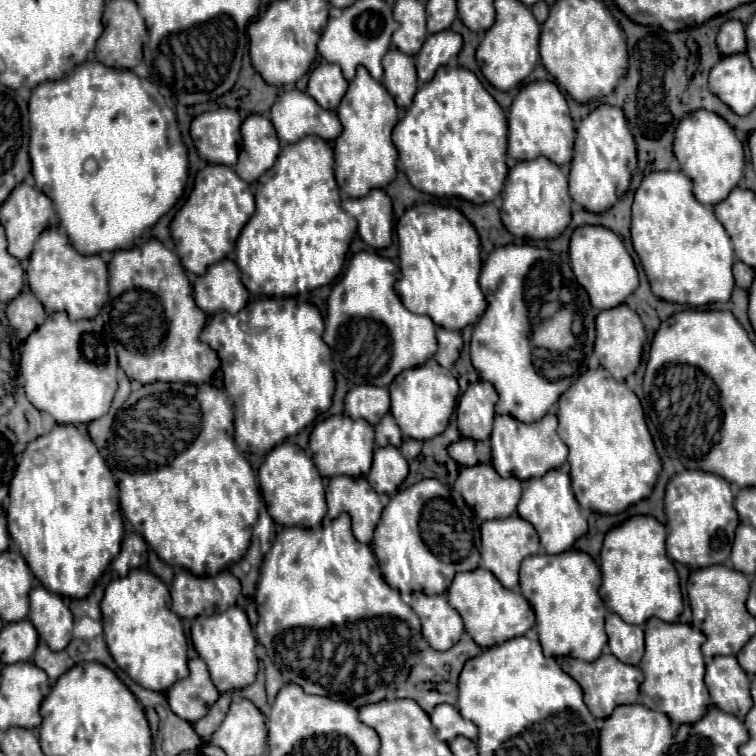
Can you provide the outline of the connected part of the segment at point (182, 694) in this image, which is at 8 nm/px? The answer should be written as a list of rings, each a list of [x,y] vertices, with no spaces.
[[[192,658],[188,660],[188,668],[190,668],[190,676],[176,682],[166,692],[166,696],[172,712],[194,724],[218,700],[220,692],[216,692],[216,686],[210,680],[210,672],[204,660]]]

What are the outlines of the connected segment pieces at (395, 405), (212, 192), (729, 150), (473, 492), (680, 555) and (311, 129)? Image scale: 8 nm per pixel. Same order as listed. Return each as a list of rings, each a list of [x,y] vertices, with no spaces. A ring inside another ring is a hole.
[[[430,358],[426,364],[414,366],[396,376],[396,380],[390,384],[390,400],[390,412],[394,414],[402,434],[414,440],[428,440],[446,430],[448,420],[456,408],[458,382],[450,374],[450,370],[442,368],[440,364],[436,364],[434,358]]]
[[[208,164],[206,168],[198,170],[188,200],[170,222],[170,234],[176,244],[176,254],[182,266],[188,272],[200,276],[200,272],[204,272],[208,264],[226,258],[226,254],[234,248],[242,226],[252,214],[254,190],[234,172],[234,168],[222,164]]]
[[[696,110],[680,120],[674,134],[674,154],[682,172],[694,184],[694,196],[702,204],[718,204],[740,182],[744,172],[744,148],[732,126],[714,112]]]
[[[476,464],[460,468],[460,474],[454,482],[454,490],[466,500],[466,504],[474,510],[478,520],[494,520],[494,518],[508,518],[516,512],[516,504],[522,494],[520,480],[516,478],[500,478],[490,464]]]
[[[684,470],[676,474],[664,492],[666,510],[666,550],[676,562],[690,568],[704,568],[708,564],[722,564],[730,556],[734,530],[738,526],[738,514],[734,510],[734,496],[730,484],[712,472]]]
[[[296,88],[284,92],[276,100],[270,120],[284,142],[296,142],[308,134],[334,140],[340,134],[340,120],[336,120],[336,114],[320,108],[312,96]]]

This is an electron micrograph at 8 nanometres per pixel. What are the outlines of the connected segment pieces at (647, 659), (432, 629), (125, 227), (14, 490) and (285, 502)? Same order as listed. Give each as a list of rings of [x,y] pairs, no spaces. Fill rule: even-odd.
[[[648,620],[644,626],[646,634],[646,652],[640,662],[640,670],[644,672],[644,682],[640,684],[640,698],[638,702],[664,712],[672,722],[678,724],[694,724],[704,716],[710,696],[708,686],[704,684],[704,658],[700,646],[704,642],[704,634],[690,624],[682,622],[662,622],[662,620]]]
[[[416,592],[410,606],[420,616],[422,636],[434,650],[444,652],[458,642],[460,634],[464,632],[464,624],[444,594],[426,596],[422,592]]]
[[[84,62],[80,64],[80,68],[76,68],[70,76],[66,76],[64,80],[56,80],[56,82],[44,82],[38,84],[32,90],[29,106],[29,156],[32,160],[32,172],[34,172],[34,180],[36,180],[36,188],[40,192],[48,192],[56,214],[68,234],[68,238],[72,240],[72,246],[78,252],[84,254],[100,254],[102,250],[120,250],[120,248],[132,248],[136,244],[136,240],[144,234],[146,228],[152,228],[158,218],[162,214],[166,214],[176,202],[178,198],[184,194],[184,186],[188,180],[188,154],[186,148],[182,144],[182,136],[176,124],[176,114],[174,108],[170,108],[164,100],[162,94],[158,94],[158,90],[154,88],[154,84],[150,84],[148,80],[138,78],[132,70],[114,70],[114,68],[104,68],[104,64],[100,62]],[[94,160],[96,168],[88,170],[86,162]]]
[[[56,424],[50,434],[30,442],[22,452],[22,460],[10,482],[8,496],[8,534],[12,544],[24,556],[32,574],[58,596],[86,598],[102,576],[104,568],[110,564],[116,552],[120,552],[124,534],[122,514],[118,508],[118,486],[90,436],[72,424]]]
[[[282,442],[274,446],[266,460],[258,470],[258,480],[262,488],[264,502],[268,506],[268,514],[274,522],[282,526],[302,526],[302,528],[318,528],[322,518],[326,516],[326,500],[324,500],[324,484],[318,468],[312,458],[300,446],[290,442]]]

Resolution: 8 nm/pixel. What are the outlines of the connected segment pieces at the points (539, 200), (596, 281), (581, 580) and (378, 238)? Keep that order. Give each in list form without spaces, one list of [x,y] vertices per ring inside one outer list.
[[[546,156],[518,162],[508,172],[502,192],[500,216],[506,230],[514,236],[532,238],[532,240],[558,238],[570,224],[570,194],[568,194],[568,178],[564,170]]]
[[[580,226],[570,238],[570,266],[578,284],[588,292],[590,304],[598,310],[624,304],[626,296],[638,288],[638,272],[634,260],[624,248],[620,236],[604,226]]]
[[[566,550],[560,554],[534,554],[524,558],[524,564],[520,568],[520,590],[536,612],[536,628],[546,656],[576,656],[582,660],[596,660],[596,656],[602,654],[608,638],[604,632],[606,606],[598,592],[600,584],[600,568],[586,552]]]
[[[374,188],[372,192],[368,192],[368,196],[362,196],[360,200],[346,198],[342,202],[342,208],[358,220],[358,234],[368,246],[372,246],[372,248],[390,246],[390,242],[392,242],[392,200],[384,190]]]

